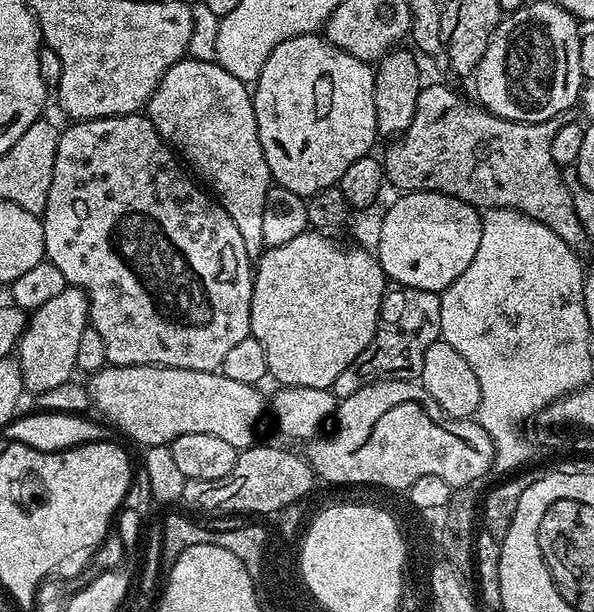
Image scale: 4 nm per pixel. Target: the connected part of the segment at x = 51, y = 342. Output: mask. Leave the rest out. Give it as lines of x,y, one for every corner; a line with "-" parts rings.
65,286
62,294
50,298
50,302
38,306
28,316
28,324
20,336
18,359
22,382
29,393
39,394
73,379
77,371
78,342
82,339
82,330
89,326
88,294
75,286

